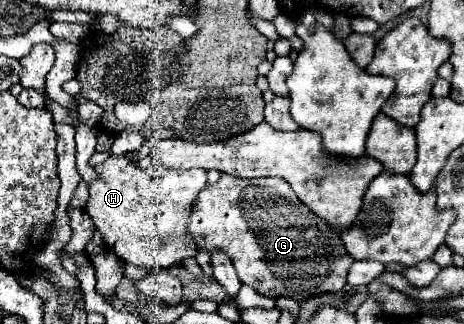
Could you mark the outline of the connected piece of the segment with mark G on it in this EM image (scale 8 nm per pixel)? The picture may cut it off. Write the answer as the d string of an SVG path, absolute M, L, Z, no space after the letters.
M221 175L216 184L205 185L205 189L199 193L199 201L189 215L189 223L191 235L199 249L207 253L227 253L239 273L239 279L253 287L259 295L273 299L289 297L303 303L305 299L321 293L339 293L347 283L347 271L353 257L349 257L339 233L325 219L317 217L309 207L305 207L285 179L239 179Z

